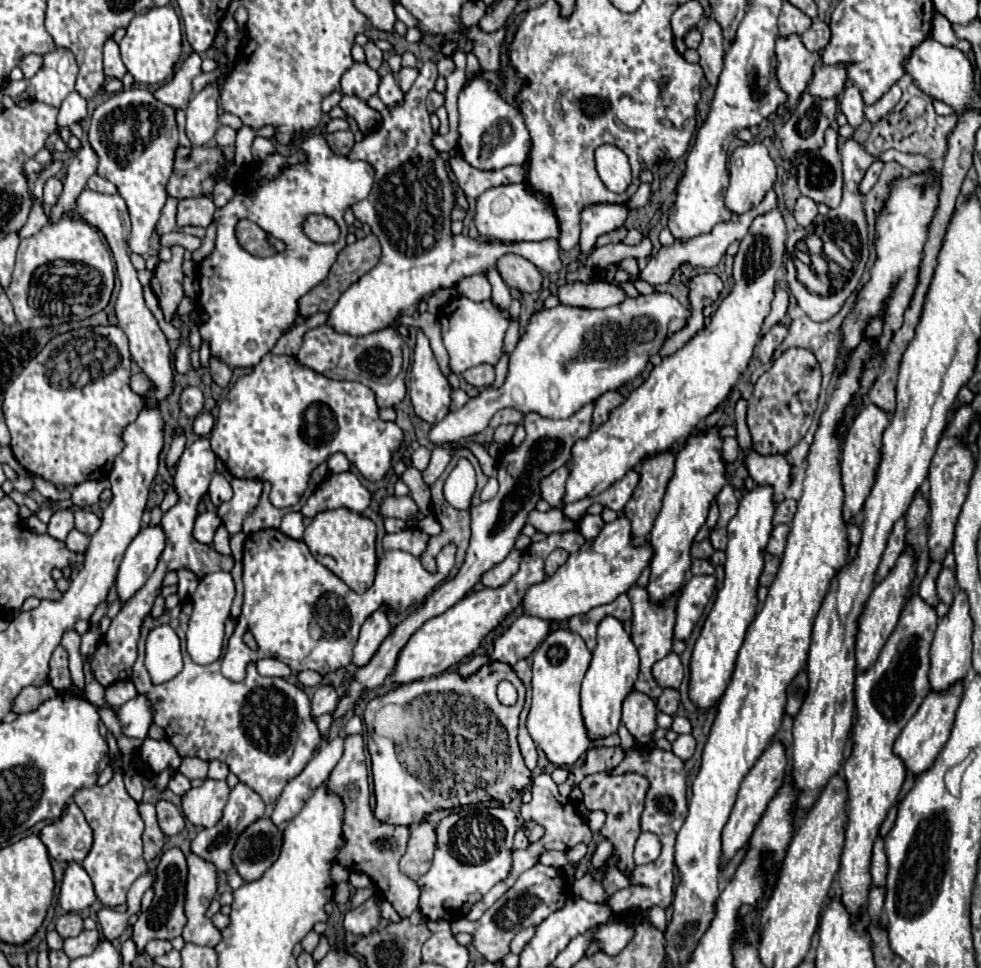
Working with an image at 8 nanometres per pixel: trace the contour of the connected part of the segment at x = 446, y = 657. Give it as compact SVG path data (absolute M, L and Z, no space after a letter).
M577 529L551 533L543 541L531 543L527 547L527 551L523 553L519 571L505 585L501 585L497 589L485 587L485 589L473 591L467 597L463 597L457 605L447 609L445 613L425 621L425 625L421 629L417 629L417 633L413 633L413 637L409 637L409 641L401 649L397 663L395 663L395 669L389 675L389 681L395 685L403 685L403 683L411 683L417 679L429 679L429 677L435 677L435 675L447 671L451 665L459 663L463 657L471 655L479 647L483 637L491 629L495 629L513 609L517 609L521 605L525 591L531 585L541 583L545 579L543 563L545 563L547 555L557 547L561 547L565 551L577 551L583 543L585 543L585 537Z

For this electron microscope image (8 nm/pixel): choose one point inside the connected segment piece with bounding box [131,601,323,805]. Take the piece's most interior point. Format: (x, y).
(252, 725)

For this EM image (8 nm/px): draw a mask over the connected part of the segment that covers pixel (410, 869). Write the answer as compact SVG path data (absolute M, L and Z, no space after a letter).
M421 821L417 827L411 827L411 837L407 843L407 851L399 861L399 869L413 881L429 871L435 851L435 825Z

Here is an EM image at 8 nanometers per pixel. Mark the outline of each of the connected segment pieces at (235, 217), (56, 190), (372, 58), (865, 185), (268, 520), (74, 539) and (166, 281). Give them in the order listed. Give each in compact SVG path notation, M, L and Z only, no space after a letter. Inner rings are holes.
M321 135L305 137L301 141L301 149L307 153L305 163L283 169L279 177L275 177L273 181L265 179L263 185L253 185L253 187L239 185L237 195L225 207L215 211L215 221L217 221L215 249L199 265L199 283L201 283L199 305L209 313L209 319L201 323L201 337L211 343L211 355L221 357L231 367L257 365L261 357L273 349L273 345L283 335L283 331L295 323L299 297L303 297L309 289L313 289L327 277L337 253L345 247L345 237L349 232L348 226L343 221L343 211L349 205L355 205L357 201L365 199L373 185L373 167L369 163L349 161L347 157L335 155ZM311 213L321 213L335 219L335 223L339 225L341 237L333 245L317 245L303 233L301 223ZM239 219L249 219L257 223L263 231L273 235L275 239L281 239L287 245L287 251L277 253L273 257L255 257L247 253L243 247L239 247L235 237L235 225Z
M51 177L45 181L45 189L43 189L43 201L47 205L55 205L57 199L61 195L61 181L57 177Z
M367 41L367 45L363 49L365 49L365 55L367 55L367 65L371 69L379 69L379 65L383 61L383 51L373 41Z
M875 161L875 163L867 169L867 173L865 173L863 181L861 181L861 193L867 193L867 191L877 183L881 169L883 169L883 161Z
M263 483L263 493L259 499L259 505L243 521L243 533L245 535L261 531L261 529L279 529L283 515L287 511L293 511L293 509L275 509L273 505L269 505L269 489L271 489L271 485Z
M73 529L73 531L67 535L65 545L67 545L71 551L75 551L75 553L83 553L83 551L87 549L87 545L89 545L89 537L87 537L85 533Z
M171 247L173 251L173 259L163 263L159 261L155 271L153 271L153 279L151 279L151 289L159 299L159 307L163 309L165 321L171 323L171 319L175 317L177 305L183 297L183 247Z

